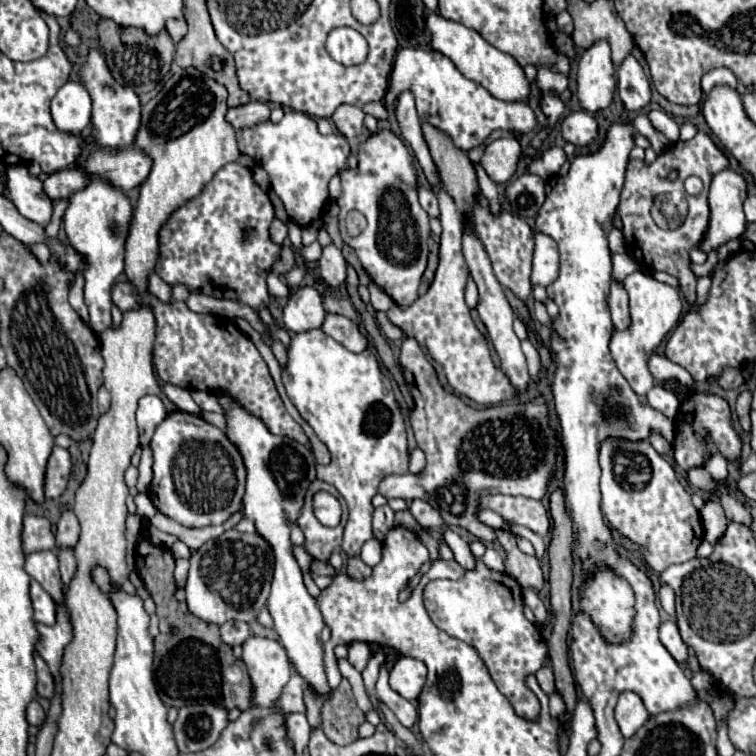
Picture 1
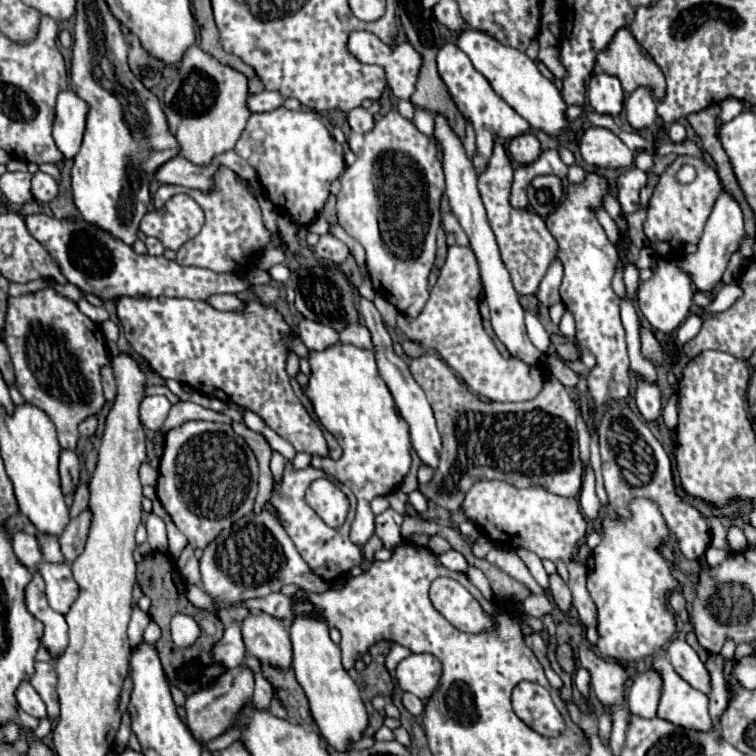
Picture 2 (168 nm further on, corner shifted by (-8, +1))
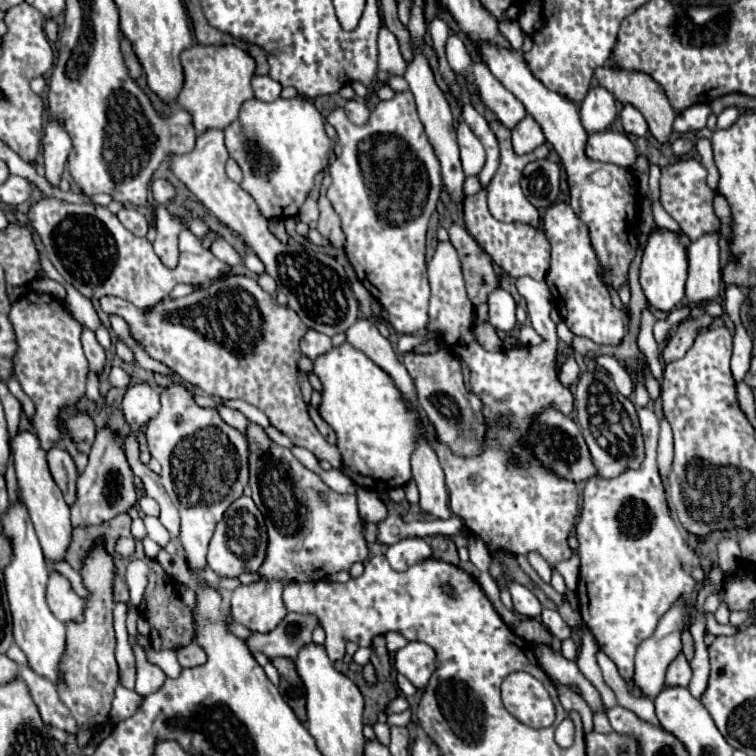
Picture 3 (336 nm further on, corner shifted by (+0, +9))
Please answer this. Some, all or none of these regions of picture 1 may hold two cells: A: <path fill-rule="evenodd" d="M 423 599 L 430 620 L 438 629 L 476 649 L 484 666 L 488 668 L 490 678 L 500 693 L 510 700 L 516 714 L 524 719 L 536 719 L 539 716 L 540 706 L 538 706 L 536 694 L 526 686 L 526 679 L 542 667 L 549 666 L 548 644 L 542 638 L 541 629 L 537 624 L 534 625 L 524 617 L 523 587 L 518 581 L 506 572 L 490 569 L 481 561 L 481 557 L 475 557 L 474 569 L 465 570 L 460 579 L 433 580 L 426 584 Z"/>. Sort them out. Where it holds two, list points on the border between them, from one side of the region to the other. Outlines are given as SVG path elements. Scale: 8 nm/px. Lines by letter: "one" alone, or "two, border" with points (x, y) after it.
A: one

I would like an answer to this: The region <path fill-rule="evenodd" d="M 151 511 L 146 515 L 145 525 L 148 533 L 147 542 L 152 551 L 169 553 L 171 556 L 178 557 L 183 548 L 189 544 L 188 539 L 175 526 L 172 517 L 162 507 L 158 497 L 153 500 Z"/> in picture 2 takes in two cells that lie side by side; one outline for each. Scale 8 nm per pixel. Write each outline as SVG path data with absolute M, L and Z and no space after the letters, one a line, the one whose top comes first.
M158 497L153 500L151 511L152 514L160 517L167 528L169 555L178 557L183 548L186 547L187 544L189 544L188 539L186 538L186 536L184 536L184 534L182 534L182 532L180 532L180 529L175 526L174 521L172 521L172 517L170 517L170 515L168 515L168 512L165 511L165 508L162 507L162 503L160 503L160 499Z
M155 514L146 515L147 519L145 521L148 539L147 542L150 544L152 551L168 553L169 541L167 538L167 528L164 522L159 516Z

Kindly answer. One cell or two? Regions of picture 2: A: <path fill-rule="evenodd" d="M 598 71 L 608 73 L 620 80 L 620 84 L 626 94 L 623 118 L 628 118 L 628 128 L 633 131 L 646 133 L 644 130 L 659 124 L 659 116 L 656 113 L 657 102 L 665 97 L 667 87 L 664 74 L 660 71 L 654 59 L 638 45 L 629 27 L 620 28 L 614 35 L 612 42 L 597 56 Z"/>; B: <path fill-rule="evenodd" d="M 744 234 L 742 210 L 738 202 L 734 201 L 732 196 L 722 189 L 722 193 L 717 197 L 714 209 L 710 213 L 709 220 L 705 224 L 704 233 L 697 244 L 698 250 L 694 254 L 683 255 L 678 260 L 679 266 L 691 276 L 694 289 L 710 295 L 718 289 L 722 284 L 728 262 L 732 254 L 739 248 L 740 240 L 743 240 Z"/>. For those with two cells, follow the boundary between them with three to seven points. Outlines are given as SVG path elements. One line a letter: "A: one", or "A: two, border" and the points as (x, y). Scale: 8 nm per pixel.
A: two, border (626, 95), (638, 87), (644, 86), (657, 101)
B: one

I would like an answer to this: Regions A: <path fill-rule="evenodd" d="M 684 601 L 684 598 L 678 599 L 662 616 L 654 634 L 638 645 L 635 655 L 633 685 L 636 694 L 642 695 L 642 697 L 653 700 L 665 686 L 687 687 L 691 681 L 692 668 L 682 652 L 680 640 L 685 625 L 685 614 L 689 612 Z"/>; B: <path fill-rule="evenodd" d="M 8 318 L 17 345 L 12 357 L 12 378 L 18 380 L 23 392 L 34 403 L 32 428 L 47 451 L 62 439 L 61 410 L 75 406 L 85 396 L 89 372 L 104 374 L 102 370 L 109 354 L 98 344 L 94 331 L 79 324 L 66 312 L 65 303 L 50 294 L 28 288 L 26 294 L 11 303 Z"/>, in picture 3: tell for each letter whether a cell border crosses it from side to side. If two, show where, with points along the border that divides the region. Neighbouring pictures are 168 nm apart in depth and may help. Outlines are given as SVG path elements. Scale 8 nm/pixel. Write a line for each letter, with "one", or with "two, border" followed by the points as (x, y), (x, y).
A: two, border (681, 650), (665, 669), (665, 685)
B: two, border (83, 326), (80, 341), (90, 371)

